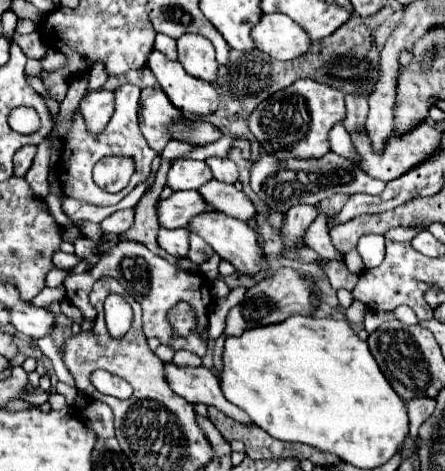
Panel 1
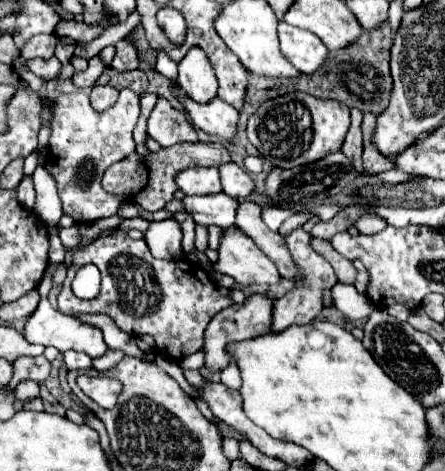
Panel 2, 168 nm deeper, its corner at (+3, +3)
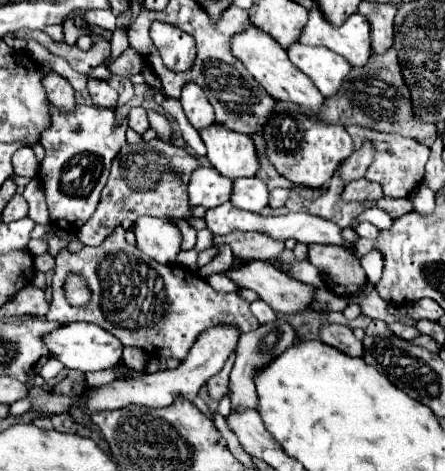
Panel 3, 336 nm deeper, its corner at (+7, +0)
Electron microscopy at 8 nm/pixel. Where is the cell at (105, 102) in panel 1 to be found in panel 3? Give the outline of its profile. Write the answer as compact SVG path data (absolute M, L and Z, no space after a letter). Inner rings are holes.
M86 77L86 87L90 93L90 99L96 107L104 107L104 109L114 109L116 101L118 101L118 93L102 79L94 79L94 77Z

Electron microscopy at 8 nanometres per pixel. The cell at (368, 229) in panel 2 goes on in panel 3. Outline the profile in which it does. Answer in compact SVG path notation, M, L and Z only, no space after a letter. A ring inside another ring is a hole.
M232 233L232 235L212 235L214 245L228 245L232 247L234 257L238 259L266 259L272 261L274 257L284 251L282 241L266 239L262 233Z

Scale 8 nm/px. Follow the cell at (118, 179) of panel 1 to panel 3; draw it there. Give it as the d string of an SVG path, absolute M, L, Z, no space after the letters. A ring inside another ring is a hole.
M154 139L150 143L140 141L136 145L126 143L116 159L112 161L112 173L102 189L102 199L94 215L84 223L78 231L78 239L84 245L100 245L124 219L136 221L142 215L150 217L166 217L188 221L192 217L188 203L188 179L192 171L198 169L198 161L188 155L184 149L174 147L172 143L164 143Z

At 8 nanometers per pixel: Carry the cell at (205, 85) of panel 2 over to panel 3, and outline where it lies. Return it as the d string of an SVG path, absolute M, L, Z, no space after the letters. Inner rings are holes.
M188 83L182 91L182 109L186 113L186 119L196 131L202 131L204 127L210 127L214 123L214 111L212 105L208 103L204 91L196 83Z

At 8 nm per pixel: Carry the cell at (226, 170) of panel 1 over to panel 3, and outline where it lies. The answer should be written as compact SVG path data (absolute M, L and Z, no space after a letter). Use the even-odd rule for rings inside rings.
M256 177L236 179L230 201L234 207L240 207L240 209L252 211L252 213L260 213L268 205L268 189Z

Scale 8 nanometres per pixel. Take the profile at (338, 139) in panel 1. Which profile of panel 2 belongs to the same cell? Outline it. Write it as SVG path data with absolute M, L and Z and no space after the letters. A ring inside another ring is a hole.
M393 168L392 170L389 170L387 172L384 172L375 176L375 178L381 180L382 182L388 182L392 184L405 182L415 177L418 177L418 176L406 174L396 168Z

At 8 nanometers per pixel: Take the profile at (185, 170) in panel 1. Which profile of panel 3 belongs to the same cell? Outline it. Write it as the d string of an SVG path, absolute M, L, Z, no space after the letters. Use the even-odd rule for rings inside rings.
M200 167L192 173L188 185L190 205L202 205L206 209L218 207L220 203L230 201L232 197L232 181L218 175L212 167Z

